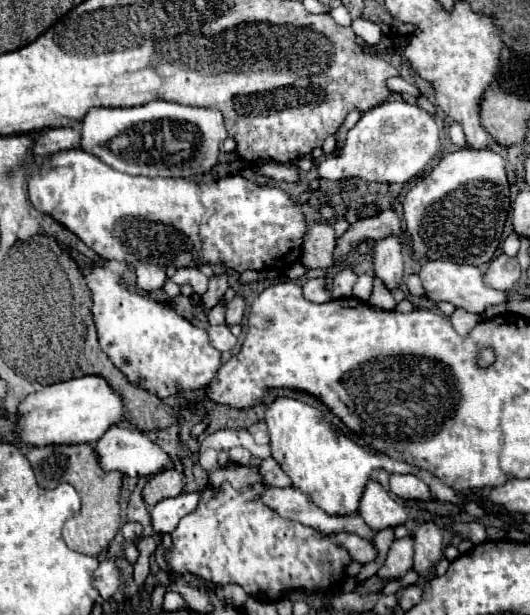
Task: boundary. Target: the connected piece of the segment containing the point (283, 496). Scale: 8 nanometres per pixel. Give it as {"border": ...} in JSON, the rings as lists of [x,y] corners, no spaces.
{"border":[[[264,486],[260,492],[262,504],[272,508],[278,516],[286,520],[300,522],[304,526],[310,526],[314,530],[320,530],[324,534],[330,532],[358,532],[360,536],[374,538],[374,530],[366,526],[366,522],[360,516],[330,516],[322,512],[316,504],[308,500],[302,492],[296,488],[276,488],[276,486]]]}

